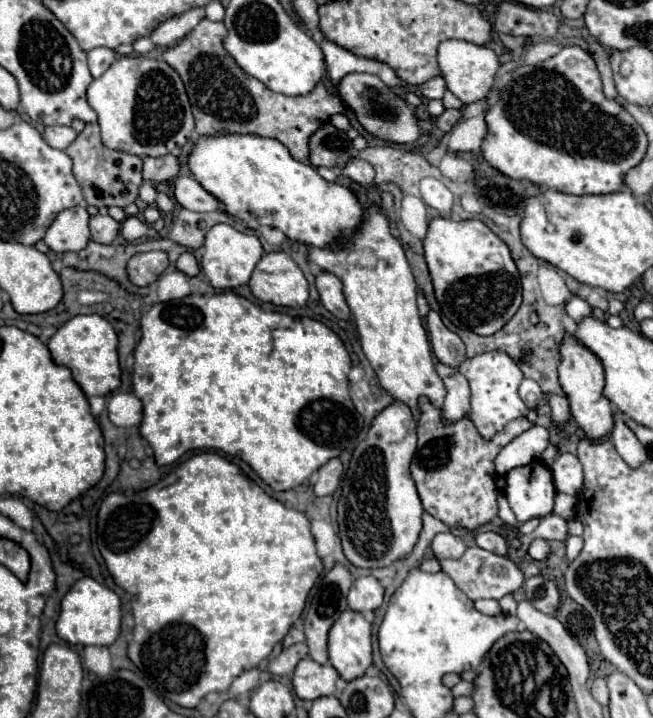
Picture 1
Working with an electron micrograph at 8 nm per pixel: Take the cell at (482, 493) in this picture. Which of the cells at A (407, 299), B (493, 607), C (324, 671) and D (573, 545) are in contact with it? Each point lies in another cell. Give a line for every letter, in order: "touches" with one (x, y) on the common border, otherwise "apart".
A: touches (426, 401)
B: apart
C: apart
D: apart

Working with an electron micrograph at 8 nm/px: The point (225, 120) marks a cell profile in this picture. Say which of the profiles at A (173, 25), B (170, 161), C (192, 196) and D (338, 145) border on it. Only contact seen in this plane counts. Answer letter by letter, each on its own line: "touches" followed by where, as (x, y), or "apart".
A: touches (186, 34)
B: apart
C: apart
D: touches (309, 139)

